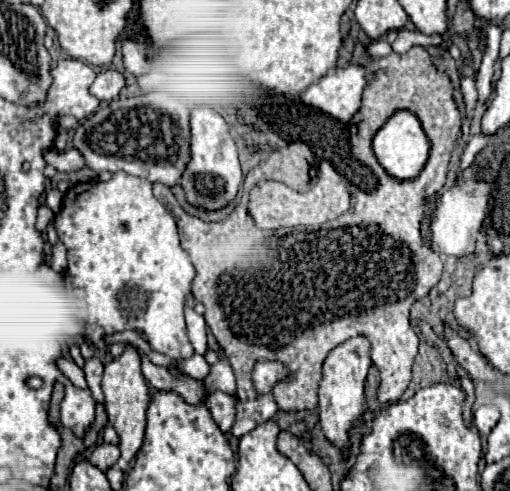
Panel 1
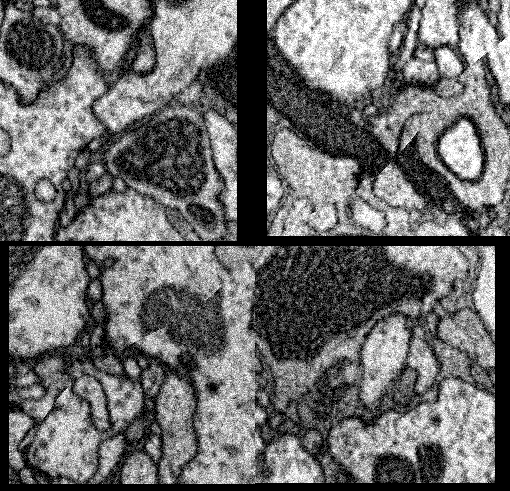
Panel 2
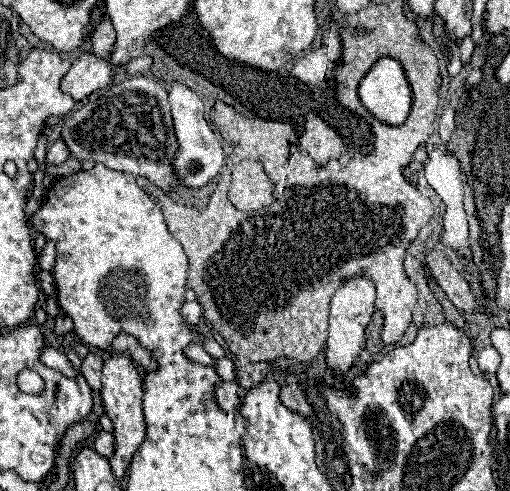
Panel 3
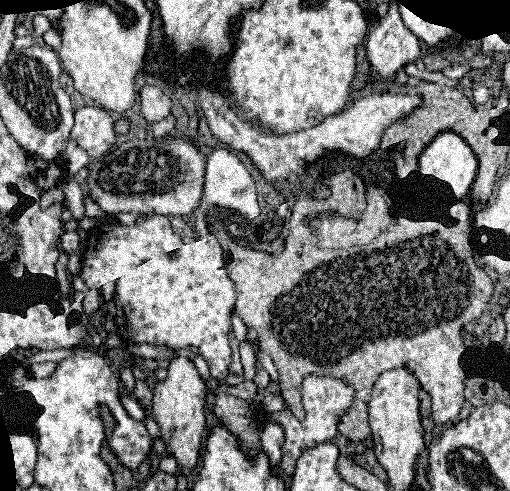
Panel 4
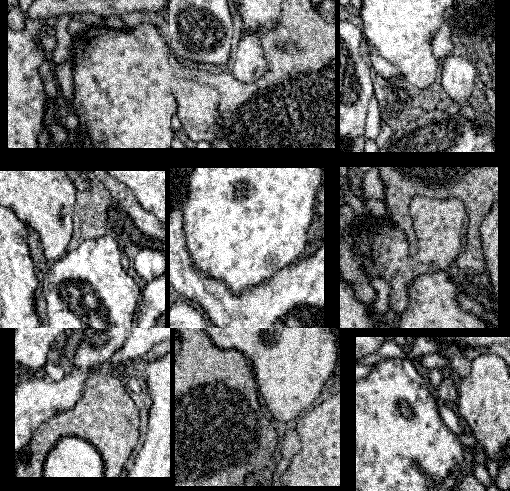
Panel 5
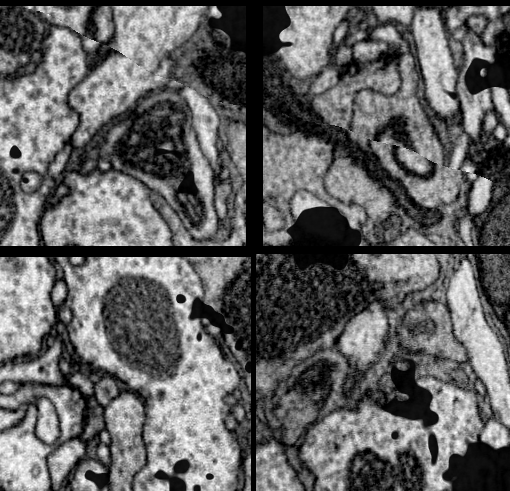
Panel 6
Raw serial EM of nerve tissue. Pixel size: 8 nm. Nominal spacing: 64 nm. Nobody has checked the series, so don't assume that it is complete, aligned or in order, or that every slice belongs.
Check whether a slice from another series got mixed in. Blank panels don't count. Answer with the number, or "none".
none

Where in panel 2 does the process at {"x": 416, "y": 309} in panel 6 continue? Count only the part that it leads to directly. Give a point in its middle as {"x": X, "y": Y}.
{"x": 463, "y": 331}

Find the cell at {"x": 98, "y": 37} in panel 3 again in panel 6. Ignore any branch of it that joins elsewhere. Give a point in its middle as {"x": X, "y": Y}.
{"x": 103, "y": 16}

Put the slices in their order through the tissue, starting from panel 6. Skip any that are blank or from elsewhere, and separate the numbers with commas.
6, 2, 3, 1, 4, 5

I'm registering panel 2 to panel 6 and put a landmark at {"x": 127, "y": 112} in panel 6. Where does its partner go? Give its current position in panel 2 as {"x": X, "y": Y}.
{"x": 144, "y": 125}

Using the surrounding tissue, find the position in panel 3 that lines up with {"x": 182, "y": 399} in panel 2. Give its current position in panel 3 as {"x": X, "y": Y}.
{"x": 126, "y": 387}

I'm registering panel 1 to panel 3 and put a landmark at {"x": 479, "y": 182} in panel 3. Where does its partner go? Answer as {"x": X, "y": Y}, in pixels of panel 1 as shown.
{"x": 486, "y": 240}

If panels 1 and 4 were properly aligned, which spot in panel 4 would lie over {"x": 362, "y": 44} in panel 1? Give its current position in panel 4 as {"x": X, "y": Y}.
{"x": 377, "y": 76}

